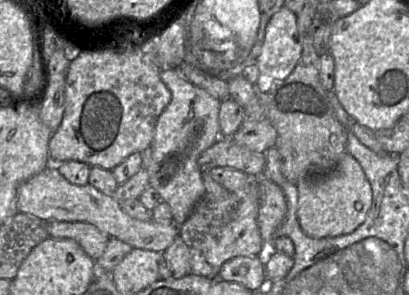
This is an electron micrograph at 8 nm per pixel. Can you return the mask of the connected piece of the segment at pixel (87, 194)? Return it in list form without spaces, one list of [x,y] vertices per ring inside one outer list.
[[[50,165],[40,173],[20,184],[17,190],[19,212],[36,216],[44,221],[87,222],[96,226],[109,237],[117,238],[133,248],[162,253],[179,235],[174,222],[159,223],[150,219],[142,221],[129,216],[113,195],[107,195],[90,184],[70,183],[57,169]]]

